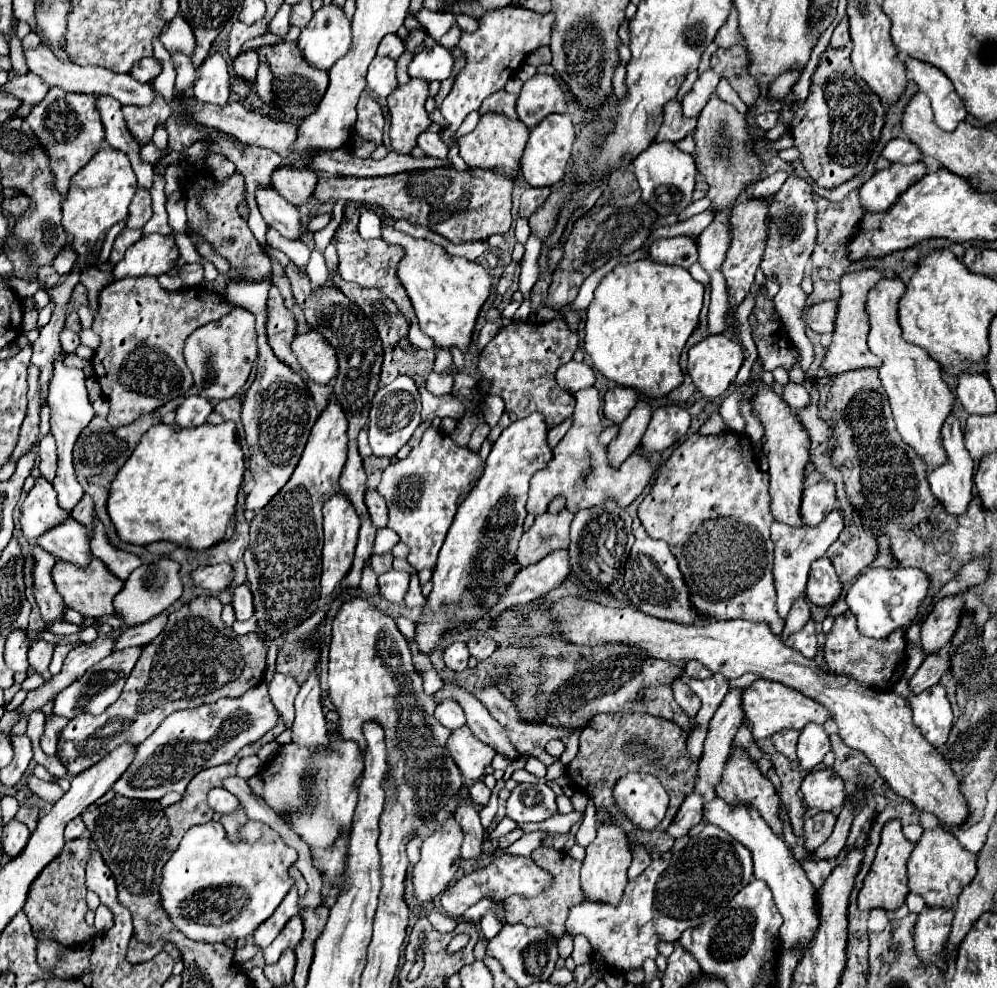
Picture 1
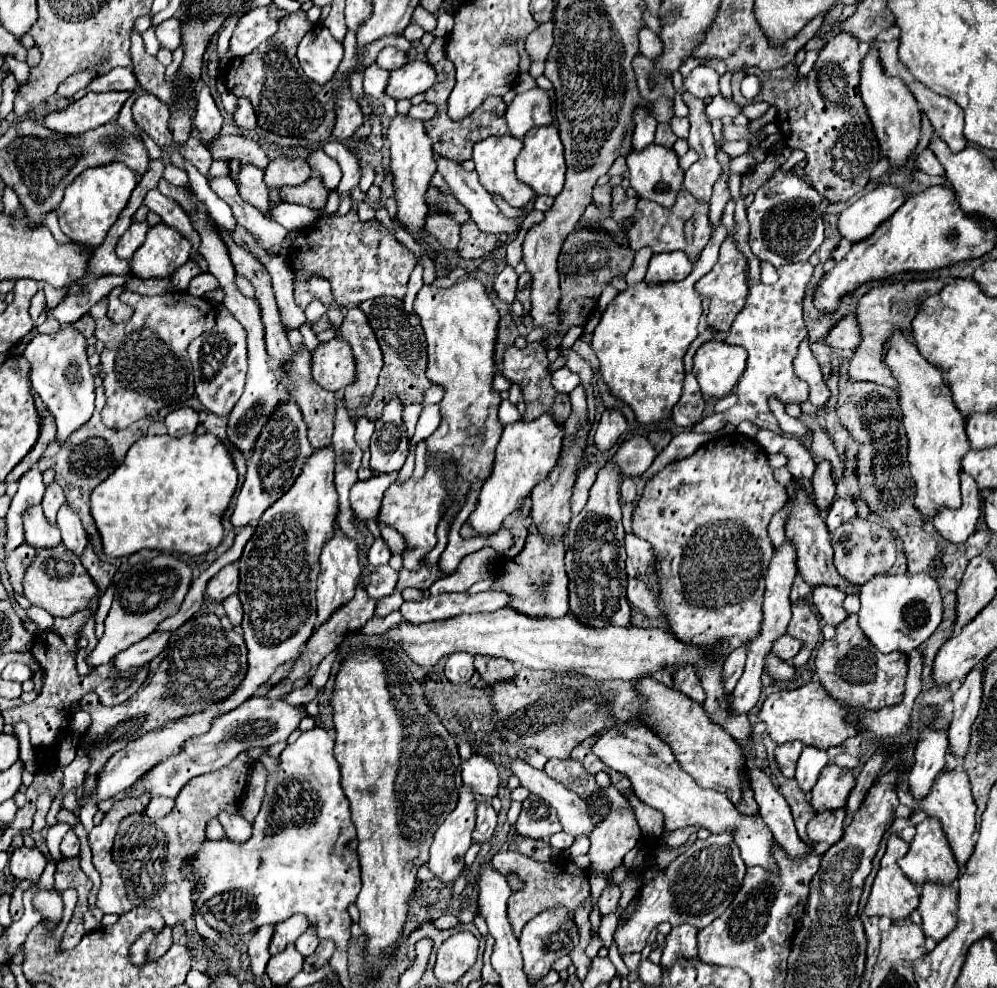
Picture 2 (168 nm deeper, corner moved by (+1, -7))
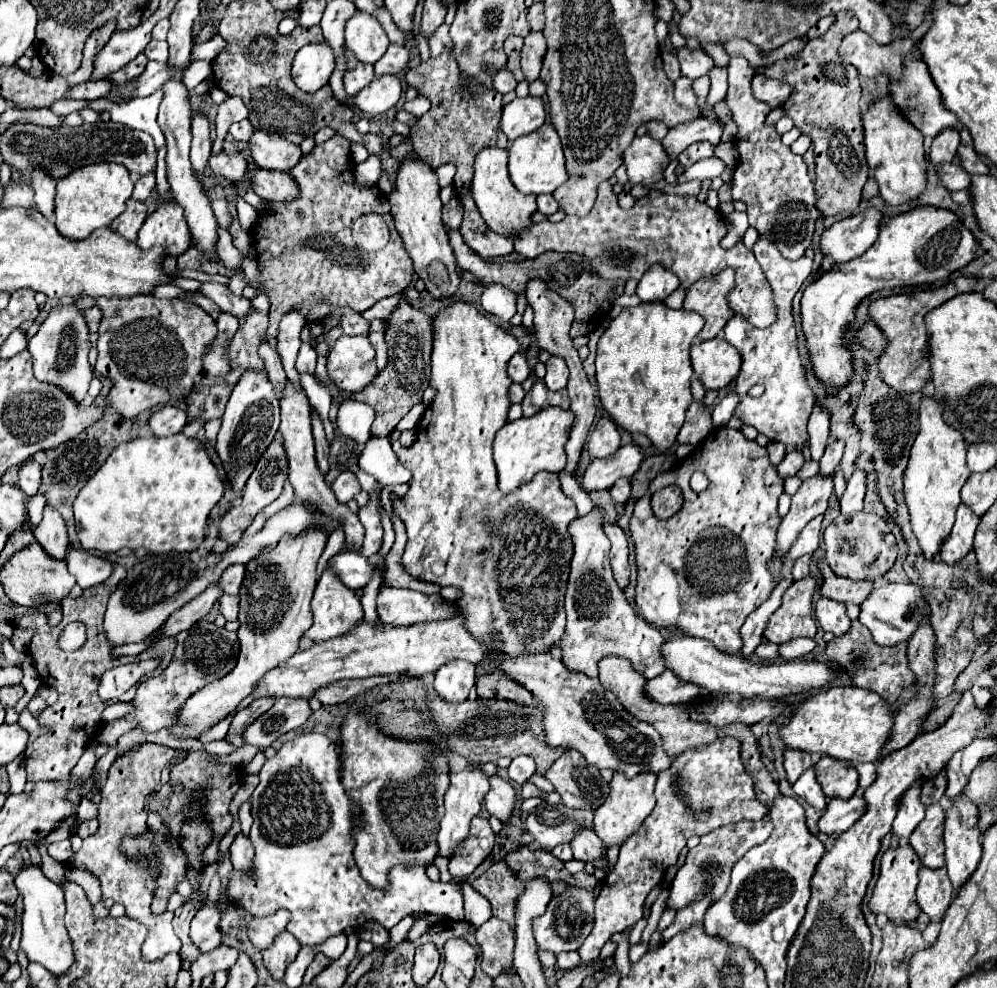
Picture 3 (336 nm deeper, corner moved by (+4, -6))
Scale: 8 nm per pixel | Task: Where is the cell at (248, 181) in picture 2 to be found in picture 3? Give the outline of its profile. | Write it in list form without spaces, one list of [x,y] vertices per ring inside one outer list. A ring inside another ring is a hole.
[[[221,151],[217,155],[211,153],[209,167],[215,175],[225,177],[229,181],[241,181],[247,173],[247,161],[239,153],[235,153],[235,155],[227,155],[225,151]]]

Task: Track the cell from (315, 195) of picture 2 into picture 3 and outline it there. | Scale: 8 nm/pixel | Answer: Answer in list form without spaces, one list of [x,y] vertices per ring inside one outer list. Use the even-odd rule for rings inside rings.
[[[257,169],[251,179],[253,191],[267,201],[287,201],[297,197],[297,183],[289,177],[289,173]]]

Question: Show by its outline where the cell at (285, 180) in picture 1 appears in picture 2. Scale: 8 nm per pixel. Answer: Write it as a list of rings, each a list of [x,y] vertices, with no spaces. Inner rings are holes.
[[[272,160],[264,172],[264,184],[268,188],[284,188],[284,186],[300,186],[310,178],[310,166],[306,160]]]

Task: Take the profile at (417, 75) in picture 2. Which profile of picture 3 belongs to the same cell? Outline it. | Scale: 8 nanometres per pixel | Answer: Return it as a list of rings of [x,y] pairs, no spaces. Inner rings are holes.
[[[395,75],[375,77],[371,85],[361,89],[361,93],[353,97],[353,107],[365,115],[387,113],[391,107],[395,107],[401,93],[403,93],[401,81]]]

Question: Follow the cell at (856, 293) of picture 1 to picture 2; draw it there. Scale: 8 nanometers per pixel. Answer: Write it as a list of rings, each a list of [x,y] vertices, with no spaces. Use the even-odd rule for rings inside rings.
[[[924,278],[924,280],[908,280],[908,282],[884,282],[880,286],[870,288],[858,300],[858,308],[856,308],[856,320],[860,322],[860,344],[856,346],[854,356],[850,358],[848,378],[876,382],[876,384],[884,384],[888,388],[896,388],[898,384],[882,360],[884,344],[886,344],[888,336],[892,334],[892,328],[906,330],[910,326],[910,320],[914,318],[922,296],[926,296],[930,292],[938,292],[942,286],[944,286],[944,280]]]

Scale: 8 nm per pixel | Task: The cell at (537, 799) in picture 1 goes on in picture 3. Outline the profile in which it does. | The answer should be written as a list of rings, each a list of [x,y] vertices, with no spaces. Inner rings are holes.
[[[541,805],[525,819],[529,835],[545,849],[551,851],[561,843],[569,843],[577,829],[593,829],[591,809],[569,809],[561,805]]]

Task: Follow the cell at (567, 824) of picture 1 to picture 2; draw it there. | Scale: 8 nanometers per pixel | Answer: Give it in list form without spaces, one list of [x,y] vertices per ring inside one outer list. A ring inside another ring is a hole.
[[[560,830],[558,834],[554,834],[554,836],[552,836],[550,846],[552,846],[552,848],[558,848],[558,850],[566,850],[566,848],[570,848],[570,846],[572,846],[572,842],[574,842],[572,834],[568,834],[568,832]]]

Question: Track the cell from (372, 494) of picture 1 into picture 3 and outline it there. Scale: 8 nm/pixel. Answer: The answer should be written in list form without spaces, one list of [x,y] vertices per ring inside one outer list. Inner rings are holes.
[[[343,471],[331,485],[335,497],[339,503],[347,503],[351,501],[359,491],[361,491],[361,485],[357,481],[357,477],[351,473],[351,471]]]

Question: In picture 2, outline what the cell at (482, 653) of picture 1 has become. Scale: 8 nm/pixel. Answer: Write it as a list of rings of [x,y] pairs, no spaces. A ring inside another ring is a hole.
[[[476,656],[474,664],[476,664],[476,670],[480,672],[480,678],[486,684],[494,684],[494,682],[500,682],[500,680],[510,680],[516,674],[516,666],[512,662],[508,662],[506,658]]]

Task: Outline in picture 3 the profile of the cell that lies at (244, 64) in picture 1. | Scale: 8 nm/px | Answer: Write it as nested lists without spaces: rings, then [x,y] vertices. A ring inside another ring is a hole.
[[[249,119],[237,121],[237,123],[233,123],[233,125],[229,127],[229,135],[231,135],[235,141],[239,141],[239,143],[247,143],[253,131],[255,131],[255,129],[253,129],[253,125],[249,123]]]

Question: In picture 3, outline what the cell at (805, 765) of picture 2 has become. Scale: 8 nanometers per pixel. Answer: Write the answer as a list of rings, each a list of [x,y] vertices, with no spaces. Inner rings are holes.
[[[813,769],[805,771],[805,773],[797,779],[797,783],[793,785],[793,791],[795,791],[795,795],[803,797],[811,807],[815,807],[815,809],[819,809],[819,811],[823,811],[825,805],[827,805],[827,797],[825,797],[823,789],[819,787]]]

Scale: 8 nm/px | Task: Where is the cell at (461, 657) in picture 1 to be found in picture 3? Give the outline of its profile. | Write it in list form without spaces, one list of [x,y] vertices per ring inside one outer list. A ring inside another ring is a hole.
[[[451,661],[435,673],[433,689],[447,703],[461,703],[475,685],[475,667],[467,661]]]

